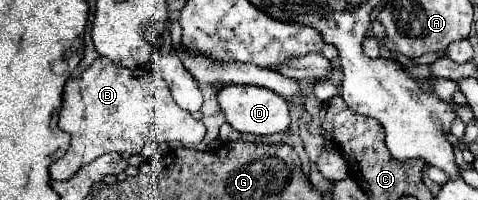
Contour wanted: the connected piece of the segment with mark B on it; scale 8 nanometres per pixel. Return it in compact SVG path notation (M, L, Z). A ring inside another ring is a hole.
M98 58L80 76L70 78L66 82L66 96L62 96L64 102L62 102L58 126L64 132L72 134L72 142L66 154L50 166L52 180L60 180L60 182L70 180L80 166L96 160L106 152L140 154L142 144L150 140L160 144L202 142L206 134L204 122L194 120L190 112L182 110L172 100L170 88L166 82L160 82L160 84L152 82L152 80L164 80L164 78L148 78L146 72L152 72L152 70L148 68L128 70L108 58ZM136 84L142 84L142 86L138 88Z

